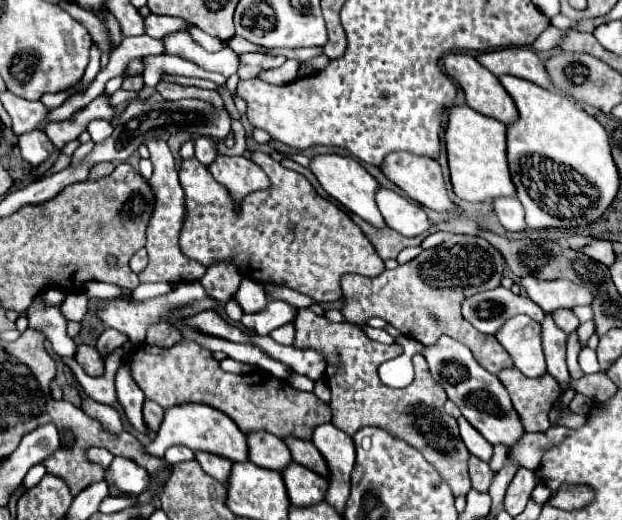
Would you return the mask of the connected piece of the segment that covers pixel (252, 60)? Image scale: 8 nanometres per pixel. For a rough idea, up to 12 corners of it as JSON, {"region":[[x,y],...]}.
{"region":[[243,54],[239,78],[257,78],[259,72],[279,68],[285,56]]}

